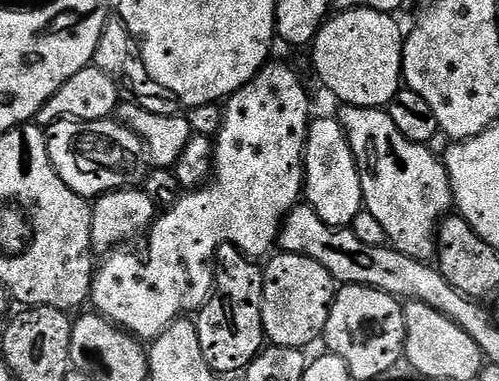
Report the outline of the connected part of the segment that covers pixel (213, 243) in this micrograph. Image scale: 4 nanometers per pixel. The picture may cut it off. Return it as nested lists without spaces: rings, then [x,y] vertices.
[[[270,61],[262,67],[261,72],[256,75],[247,85],[243,85],[243,89],[239,89],[234,95],[229,96],[223,107],[225,120],[219,129],[219,133],[215,136],[215,146],[213,149],[213,173],[211,181],[205,186],[190,190],[170,211],[162,210],[157,218],[153,220],[153,226],[147,232],[147,240],[149,244],[145,247],[145,256],[140,259],[137,255],[132,255],[129,249],[118,249],[102,258],[99,266],[96,268],[93,277],[93,294],[91,303],[96,314],[103,315],[110,319],[111,322],[117,324],[125,331],[128,331],[134,339],[138,341],[152,341],[159,337],[159,333],[163,333],[163,329],[167,329],[177,319],[188,316],[190,313],[196,313],[201,310],[202,305],[209,300],[213,293],[213,272],[217,250],[224,243],[230,243],[238,247],[245,255],[250,257],[258,257],[257,255],[268,256],[274,250],[275,244],[278,242],[281,234],[281,224],[290,211],[297,206],[303,195],[305,185],[305,142],[307,141],[307,133],[311,122],[311,114],[309,115],[309,95],[305,92],[305,87],[301,84],[301,79],[288,67],[285,63],[276,63]]]

